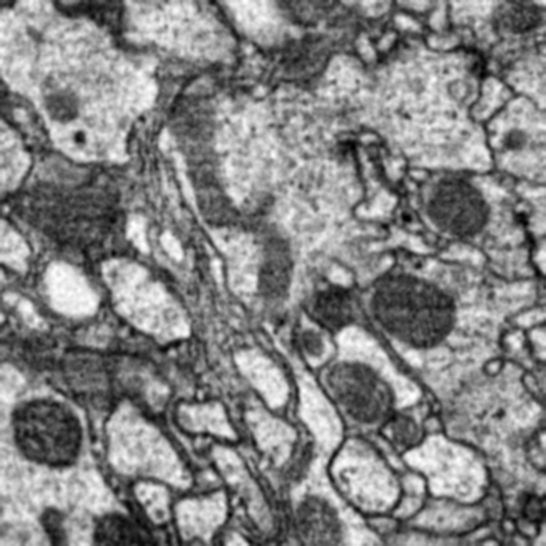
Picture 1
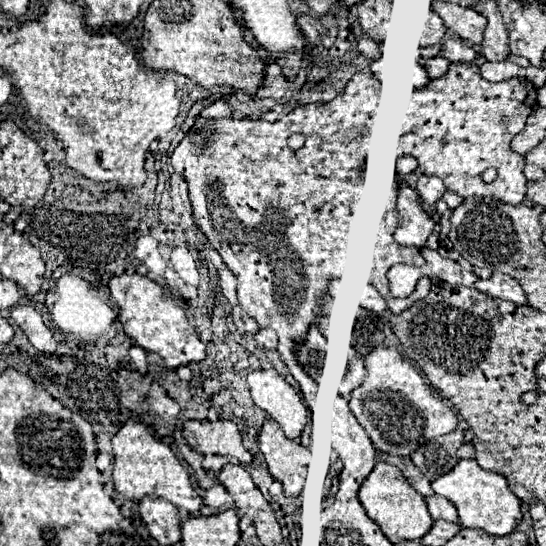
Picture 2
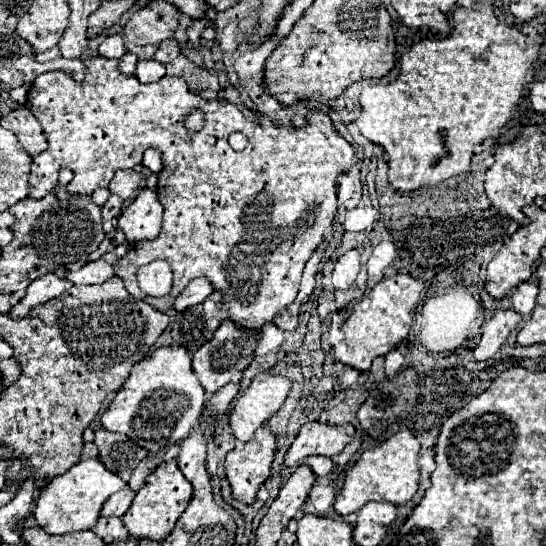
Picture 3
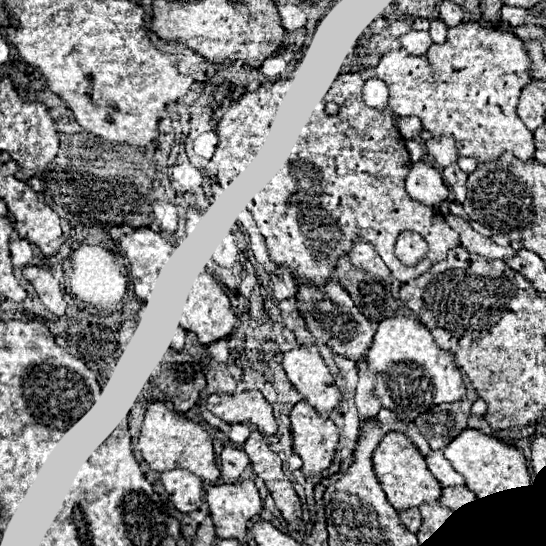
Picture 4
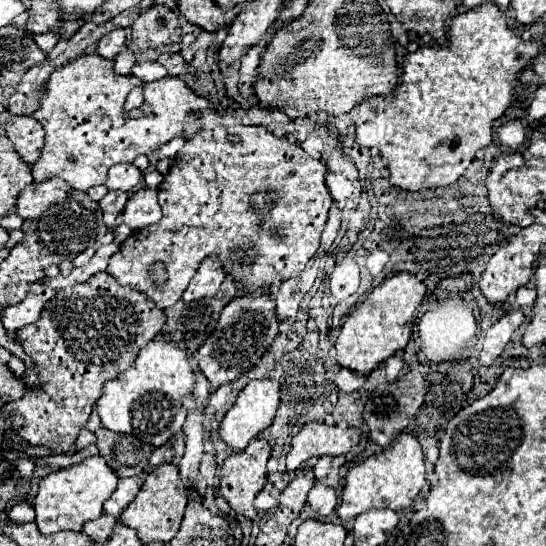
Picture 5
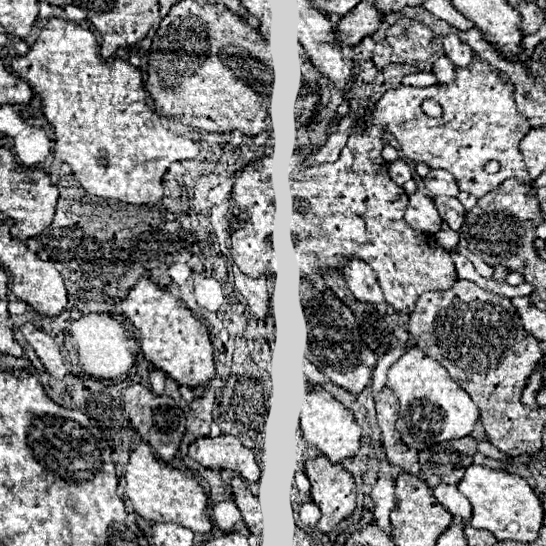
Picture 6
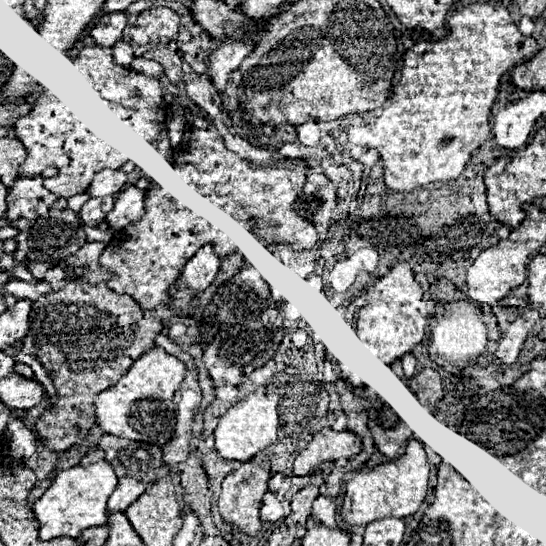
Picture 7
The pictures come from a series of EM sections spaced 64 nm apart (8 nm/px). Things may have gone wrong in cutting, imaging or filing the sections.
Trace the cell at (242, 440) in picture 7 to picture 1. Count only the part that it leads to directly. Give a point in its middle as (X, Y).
(270, 380)

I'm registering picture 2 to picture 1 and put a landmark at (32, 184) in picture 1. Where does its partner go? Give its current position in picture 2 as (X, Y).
(48, 200)

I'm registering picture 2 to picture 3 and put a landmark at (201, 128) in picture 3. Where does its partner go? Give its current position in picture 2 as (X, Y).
(332, 126)

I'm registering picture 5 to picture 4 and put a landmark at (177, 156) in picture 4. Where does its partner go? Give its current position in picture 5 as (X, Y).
(370, 200)

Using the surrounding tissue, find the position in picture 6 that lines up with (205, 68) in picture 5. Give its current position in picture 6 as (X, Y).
(362, 77)

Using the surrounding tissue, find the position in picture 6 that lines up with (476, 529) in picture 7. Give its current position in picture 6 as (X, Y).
(78, 527)

